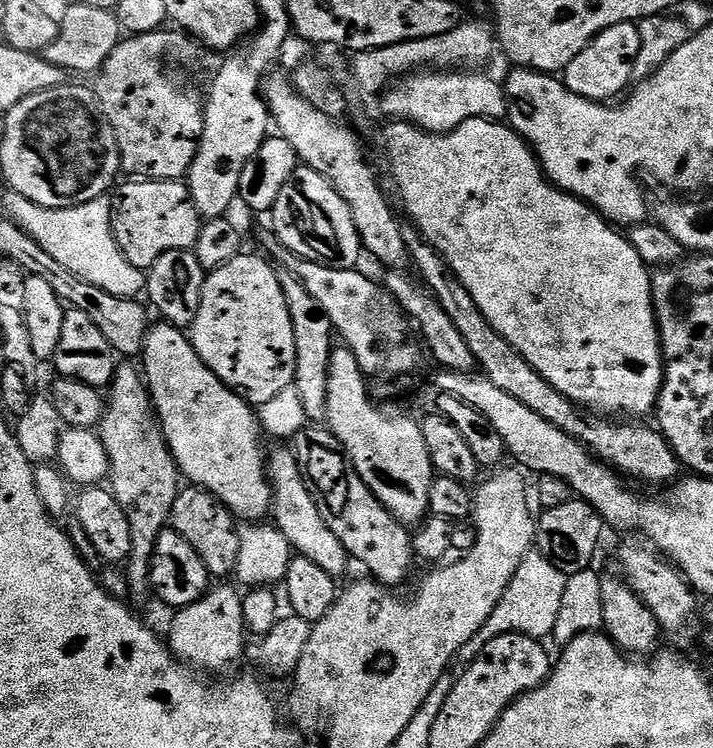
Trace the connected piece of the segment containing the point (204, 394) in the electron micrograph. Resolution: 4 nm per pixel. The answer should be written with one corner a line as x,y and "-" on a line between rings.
167,322
153,323
144,337
142,375
152,397
154,415
164,434
168,449
172,451
180,475
189,485
204,488
214,494
244,522
260,522
272,511
272,481
268,478
266,448
261,441
265,433
261,429
257,409
244,397
225,386
198,358
191,339
181,329

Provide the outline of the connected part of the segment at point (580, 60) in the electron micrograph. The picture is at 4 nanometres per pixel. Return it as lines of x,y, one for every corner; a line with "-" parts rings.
635,23
610,26
594,37
582,50
582,54
578,54
578,58
574,58
574,62
570,62
570,66
564,68
562,73
564,85
574,94
587,100
615,101
621,95
619,92
633,83
638,50
639,30

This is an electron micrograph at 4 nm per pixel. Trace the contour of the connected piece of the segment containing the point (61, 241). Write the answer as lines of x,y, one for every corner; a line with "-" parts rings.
8,190
5,193
3,211
29,232
38,246
54,258
54,262
62,262
70,274
78,274
80,280
90,282
90,286
98,286
106,290
106,294
114,294
118,298
131,300
145,291
145,269
134,266
130,258
122,254
112,233
112,201
107,195
69,208
43,208
22,198
22,194
17,192

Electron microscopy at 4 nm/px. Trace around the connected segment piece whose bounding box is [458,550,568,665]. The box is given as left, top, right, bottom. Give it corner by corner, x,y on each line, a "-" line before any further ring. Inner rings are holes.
539,550
528,552
522,558
514,578
506,586
498,606
494,606
494,614
490,614
490,618
482,622
482,630
478,630
478,634
474,634
474,638
470,638
466,646
462,646
458,657
459,663
466,665
474,662
474,658
482,654
486,642
502,634
521,632
537,638
551,637
555,630
558,610
561,609
562,594
565,593
567,580
568,577
564,575
564,572
558,570
558,566
554,566
554,562
550,562

